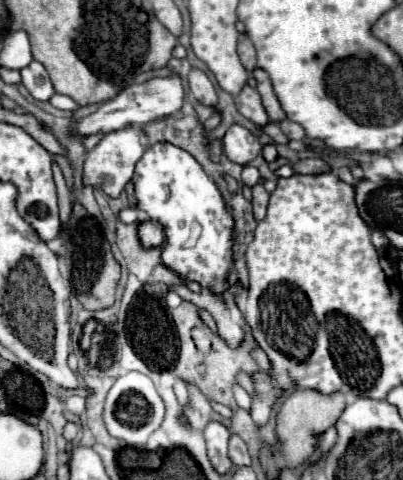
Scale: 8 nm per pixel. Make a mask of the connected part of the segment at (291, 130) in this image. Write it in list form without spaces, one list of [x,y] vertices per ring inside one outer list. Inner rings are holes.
[[[283,119],[283,121],[279,123],[279,127],[283,129],[283,133],[285,133],[289,139],[295,139],[295,141],[305,139],[305,131],[303,131],[303,127],[301,127],[299,123],[293,123],[293,121],[289,121],[289,119]]]

